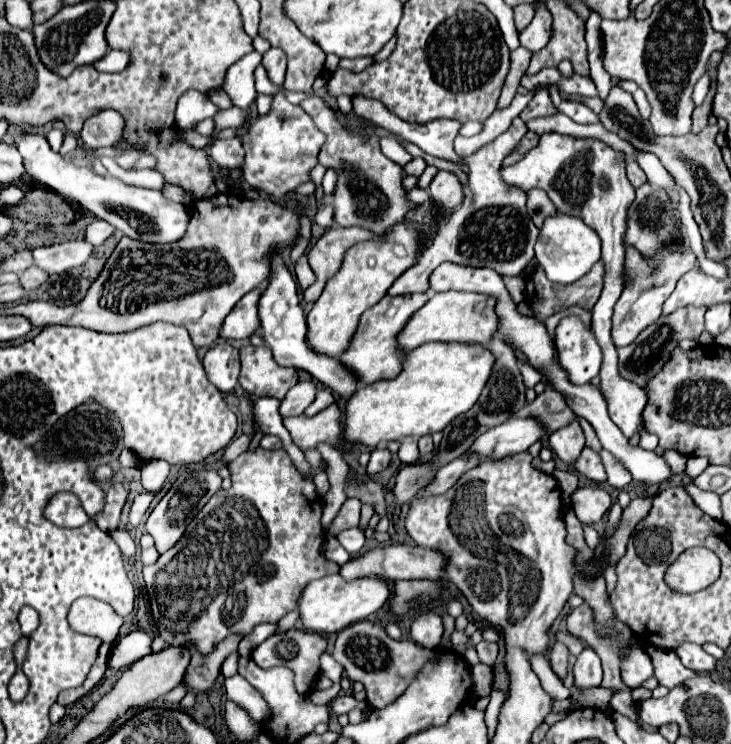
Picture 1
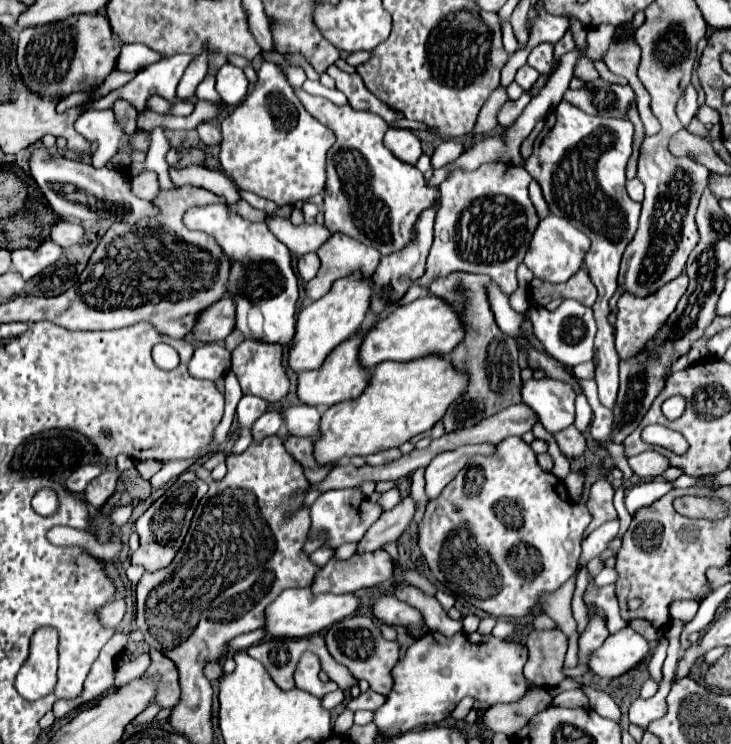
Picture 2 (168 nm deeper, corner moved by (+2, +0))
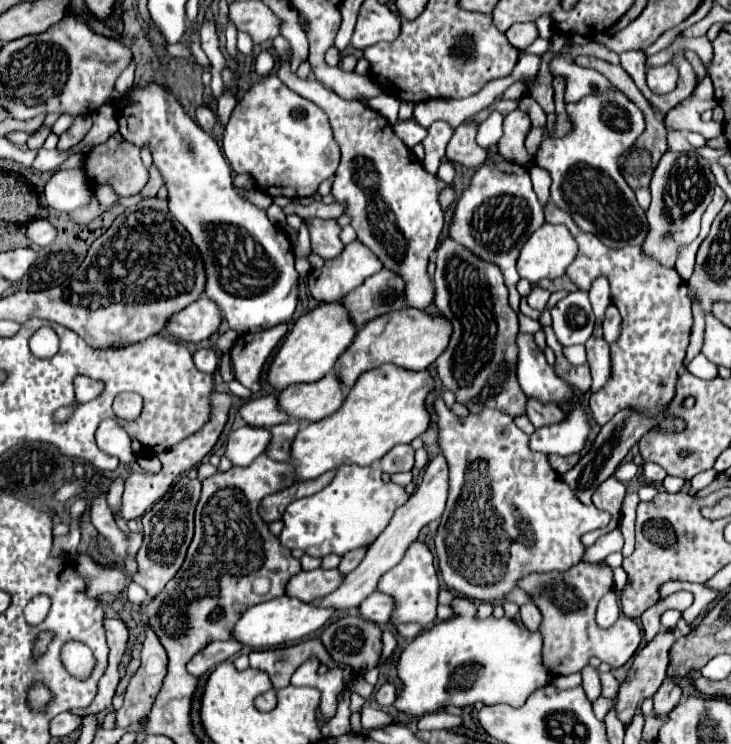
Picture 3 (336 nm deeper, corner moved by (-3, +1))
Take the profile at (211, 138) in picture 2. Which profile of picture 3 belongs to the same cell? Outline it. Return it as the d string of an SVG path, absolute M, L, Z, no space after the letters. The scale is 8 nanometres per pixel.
M200 105L200 107L196 109L196 121L198 121L198 125L200 125L202 129L212 131L212 127L216 125L216 115L214 115L214 111L212 111L210 107Z

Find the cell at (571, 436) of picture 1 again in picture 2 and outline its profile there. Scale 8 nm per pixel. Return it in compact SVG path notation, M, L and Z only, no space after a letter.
M541 378L525 382L521 394L523 402L535 410L549 434L557 434L575 422L575 394L571 386Z

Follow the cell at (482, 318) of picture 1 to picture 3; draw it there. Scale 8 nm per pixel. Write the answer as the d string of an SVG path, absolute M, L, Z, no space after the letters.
M400 309L394 313L382 315L378 319L372 319L370 323L360 327L348 351L338 357L334 371L340 383L344 383L344 387L352 387L354 381L364 371L370 371L384 363L392 363L408 371L424 371L438 359L438 355L446 349L448 341L450 341L448 319L432 313L424 313L418 309Z

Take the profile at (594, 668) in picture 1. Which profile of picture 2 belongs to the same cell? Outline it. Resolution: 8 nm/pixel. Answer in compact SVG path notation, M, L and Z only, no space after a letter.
M593 616L587 628L583 630L583 634L579 636L579 664L577 666L589 666L591 654L605 642L607 636L609 632L605 628L603 616Z

